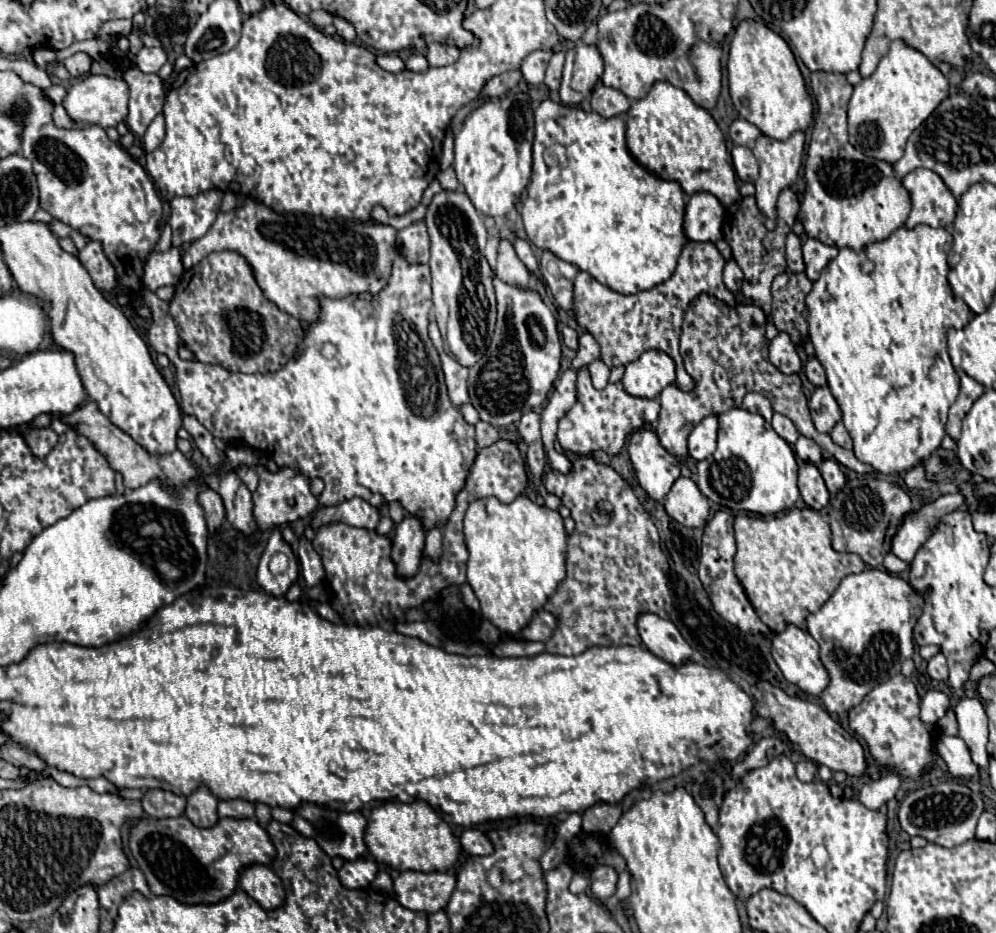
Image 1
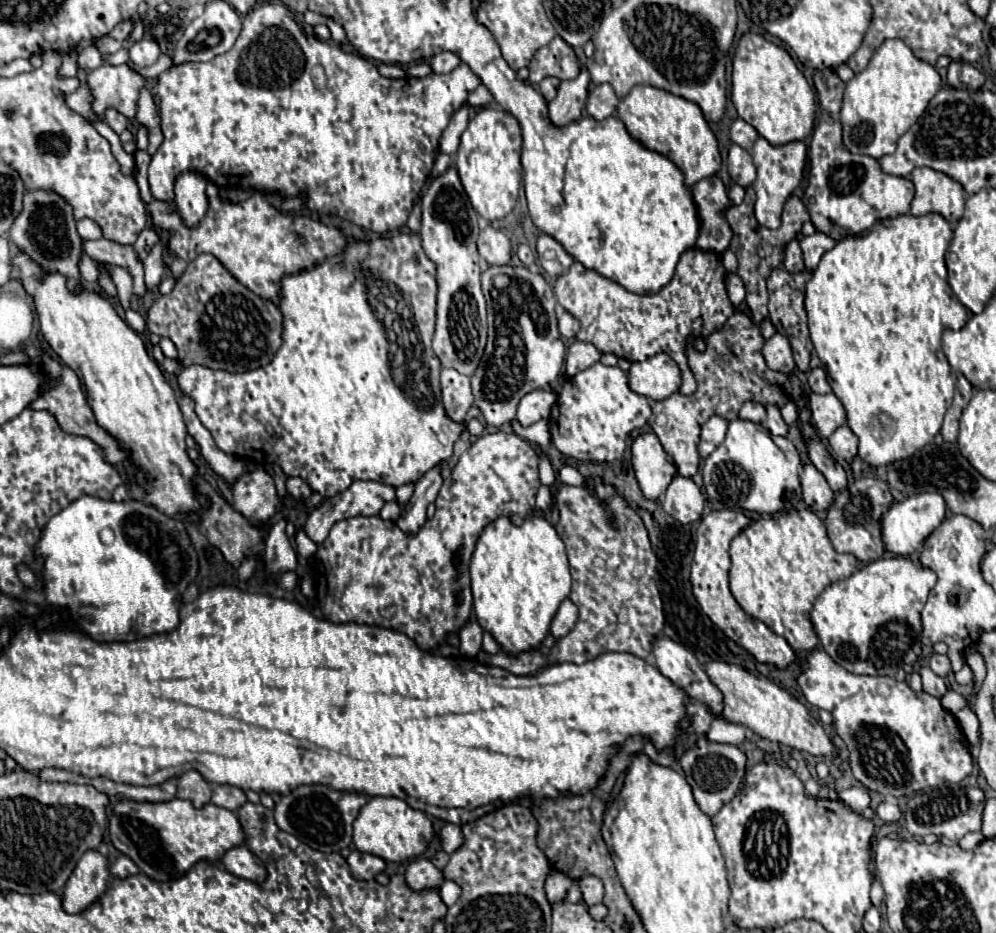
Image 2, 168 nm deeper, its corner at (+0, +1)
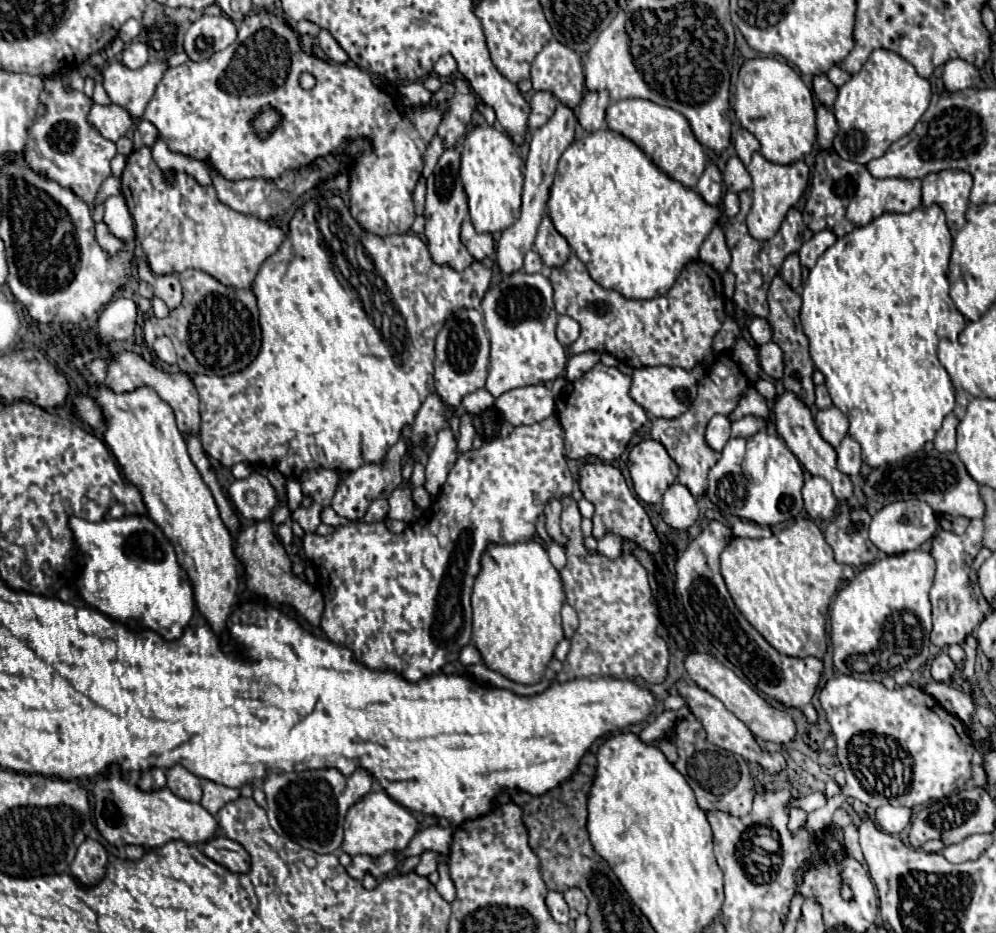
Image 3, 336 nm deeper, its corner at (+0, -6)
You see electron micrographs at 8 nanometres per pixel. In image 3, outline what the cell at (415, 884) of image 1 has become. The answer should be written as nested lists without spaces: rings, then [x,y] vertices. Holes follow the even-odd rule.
[[[425,852],[425,854],[421,854],[421,862],[419,862],[419,866],[415,868],[415,872],[417,872],[419,876],[429,876],[431,872],[437,870],[437,862],[439,862],[439,860],[443,860],[439,854],[435,854],[435,852]]]

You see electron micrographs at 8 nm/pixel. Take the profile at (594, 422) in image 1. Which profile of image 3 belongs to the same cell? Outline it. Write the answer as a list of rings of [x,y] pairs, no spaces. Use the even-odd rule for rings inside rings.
[[[597,364],[591,372],[569,384],[569,388],[555,400],[557,420],[565,432],[567,458],[585,460],[591,454],[603,462],[613,462],[625,452],[633,432],[647,422],[645,410],[631,400],[629,386],[631,376],[619,372],[617,368]]]

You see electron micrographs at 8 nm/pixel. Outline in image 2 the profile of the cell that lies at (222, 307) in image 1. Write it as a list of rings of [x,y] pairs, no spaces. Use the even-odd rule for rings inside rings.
[[[199,255],[177,279],[169,295],[161,295],[147,313],[151,333],[169,337],[177,351],[179,363],[205,365],[233,373],[263,367],[281,345],[281,313],[277,305],[261,299],[241,285],[213,255]]]

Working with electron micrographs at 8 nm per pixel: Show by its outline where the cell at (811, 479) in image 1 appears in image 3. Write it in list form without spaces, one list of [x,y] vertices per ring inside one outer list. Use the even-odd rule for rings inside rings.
[[[811,476],[805,480],[803,486],[803,500],[805,510],[811,518],[825,518],[831,520],[837,510],[837,498],[831,492],[831,484],[825,478]]]

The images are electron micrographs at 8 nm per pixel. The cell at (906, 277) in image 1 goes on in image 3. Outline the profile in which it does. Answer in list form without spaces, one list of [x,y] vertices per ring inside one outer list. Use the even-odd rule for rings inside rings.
[[[927,206],[917,208],[911,214],[883,214],[875,218],[871,224],[863,228],[855,228],[851,234],[839,238],[815,264],[815,268],[809,272],[807,282],[803,284],[803,308],[801,308],[801,326],[805,336],[809,338],[809,352],[815,362],[815,368],[819,368],[825,376],[825,386],[829,388],[829,394],[833,398],[833,404],[849,418],[849,434],[861,444],[863,450],[863,462],[871,468],[879,468],[883,464],[891,464],[895,460],[903,460],[907,456],[913,456],[919,452],[925,442],[933,440],[937,430],[941,428],[941,422],[947,414],[953,412],[955,406],[955,390],[951,384],[951,378],[947,370],[941,366],[937,351],[939,341],[943,338],[957,340],[959,332],[965,328],[963,314],[955,308],[949,290],[947,279],[949,259],[951,255],[951,234],[945,224],[943,210],[939,206]]]

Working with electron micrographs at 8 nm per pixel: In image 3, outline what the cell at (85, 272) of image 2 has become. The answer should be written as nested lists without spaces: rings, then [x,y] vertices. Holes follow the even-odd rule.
[[[101,221],[95,225],[96,238],[103,250],[107,251],[108,256],[117,253],[121,247],[121,241],[117,240],[108,230],[106,224]]]

